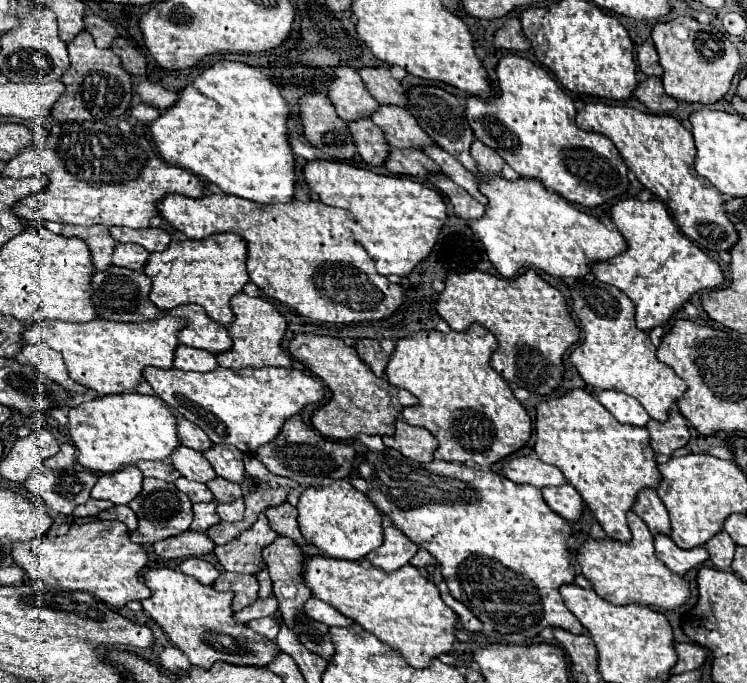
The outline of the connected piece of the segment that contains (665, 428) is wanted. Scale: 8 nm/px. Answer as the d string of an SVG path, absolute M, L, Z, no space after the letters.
M676 410L670 412L668 422L660 424L656 420L650 420L646 428L650 432L650 446L654 448L656 454L672 456L674 450L686 446L690 440L688 420L684 420L684 416L678 414Z

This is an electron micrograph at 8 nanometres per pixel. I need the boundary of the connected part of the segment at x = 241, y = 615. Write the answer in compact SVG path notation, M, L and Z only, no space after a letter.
M272 594L272 596L268 596L266 600L256 600L252 606L236 612L234 618L236 618L238 622L244 622L244 624L246 624L248 620L254 620L254 618L272 616L276 610L278 610L278 600L276 600L276 596Z

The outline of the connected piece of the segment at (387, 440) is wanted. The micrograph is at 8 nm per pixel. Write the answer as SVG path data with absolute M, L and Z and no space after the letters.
M404 420L396 422L396 436L384 436L382 440L388 448L396 448L416 462L432 462L436 452L436 438L428 430L410 426Z

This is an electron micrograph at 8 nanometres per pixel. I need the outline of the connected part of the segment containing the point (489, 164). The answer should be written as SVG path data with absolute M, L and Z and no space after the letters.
M474 140L474 142L472 142L470 154L472 154L472 158L474 158L476 164L478 164L478 168L480 168L484 174L500 172L502 166L504 166L504 160L502 160L492 148L488 148L488 146L486 146L484 142L480 142L480 140Z

